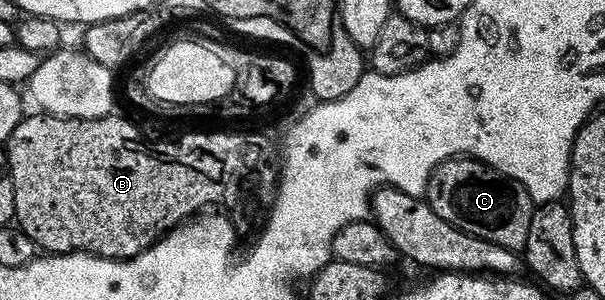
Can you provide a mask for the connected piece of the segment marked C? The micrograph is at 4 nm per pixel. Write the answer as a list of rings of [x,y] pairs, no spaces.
[[[446,159],[429,174],[424,198],[431,209],[435,209],[443,221],[455,225],[455,229],[483,237],[483,241],[495,241],[495,245],[503,245],[503,249],[524,252],[535,204],[525,186],[510,175],[495,173],[493,168],[476,159]]]

